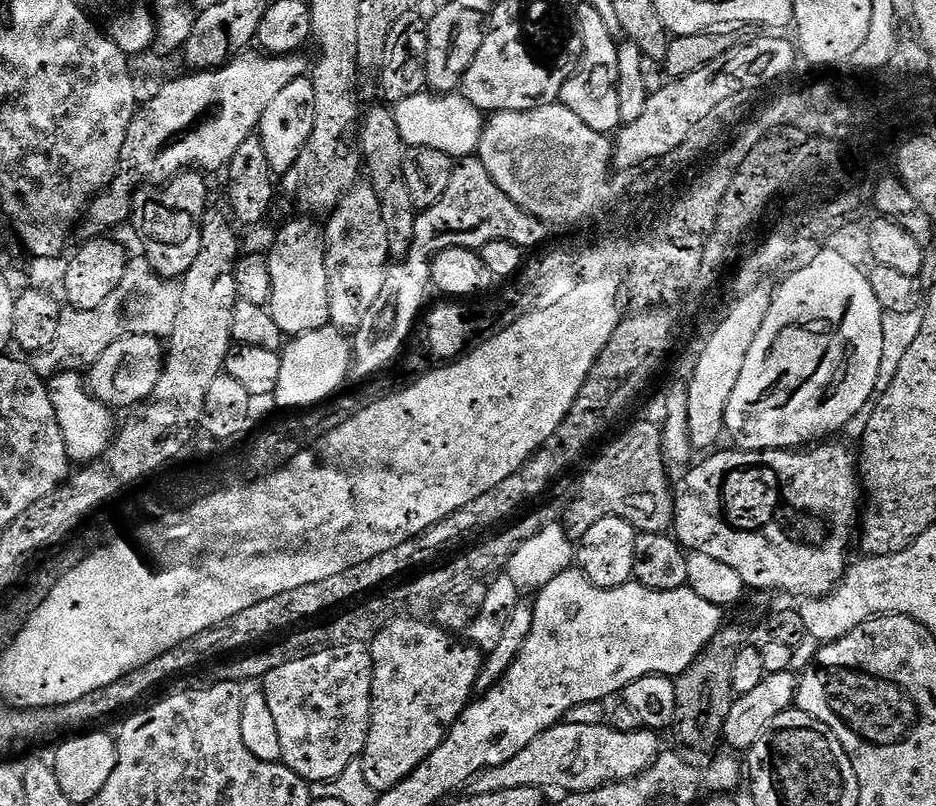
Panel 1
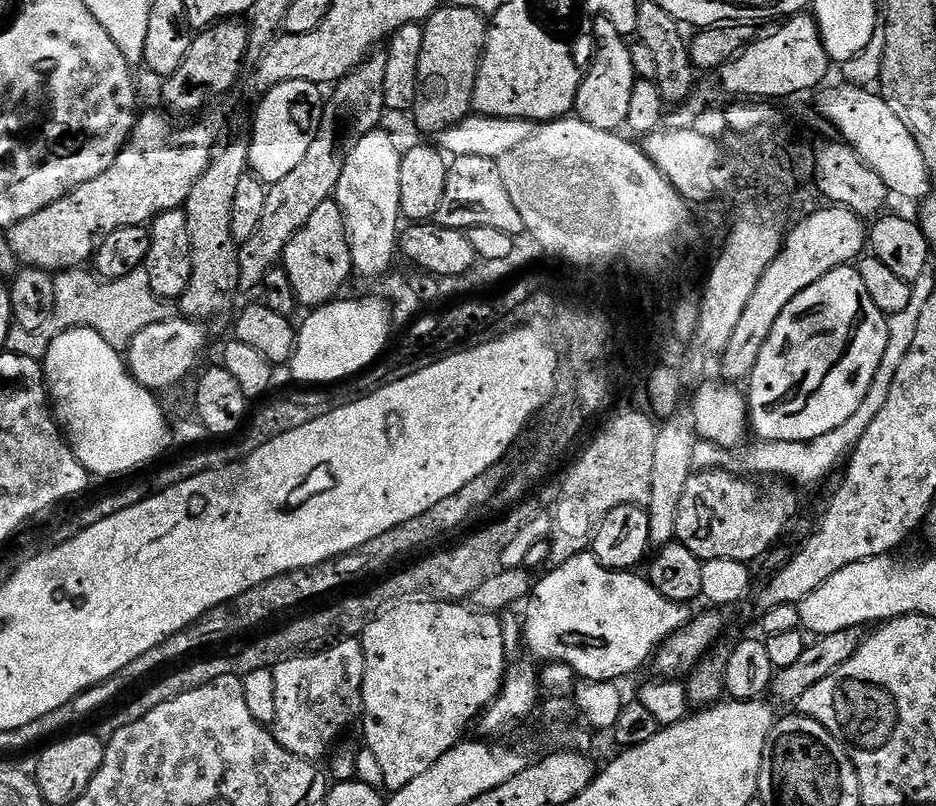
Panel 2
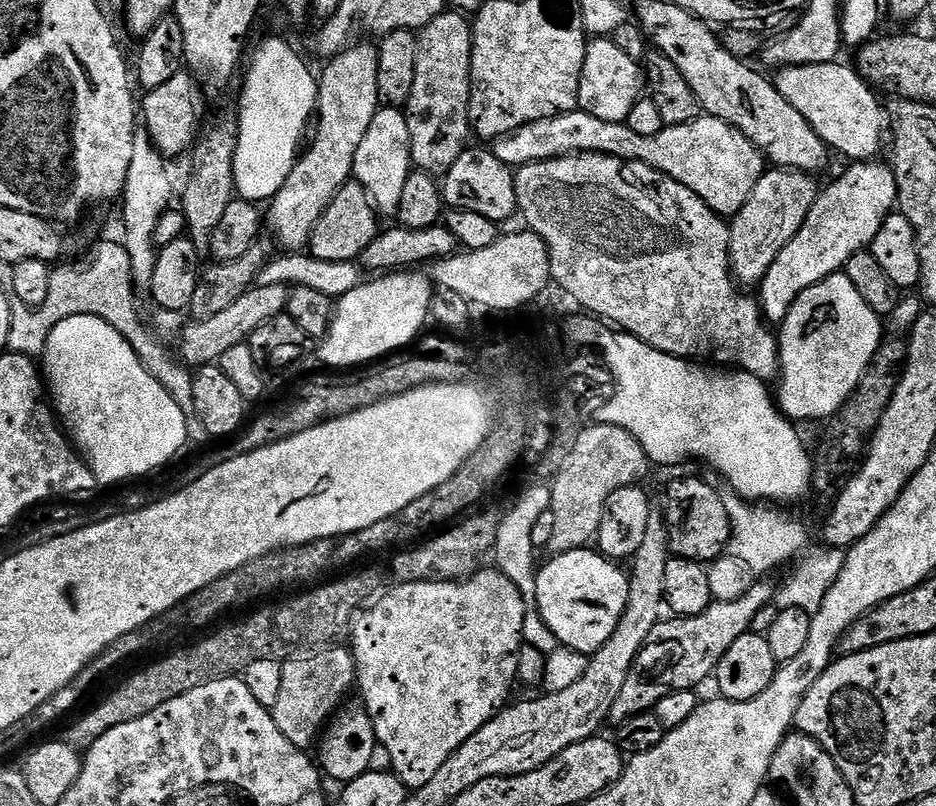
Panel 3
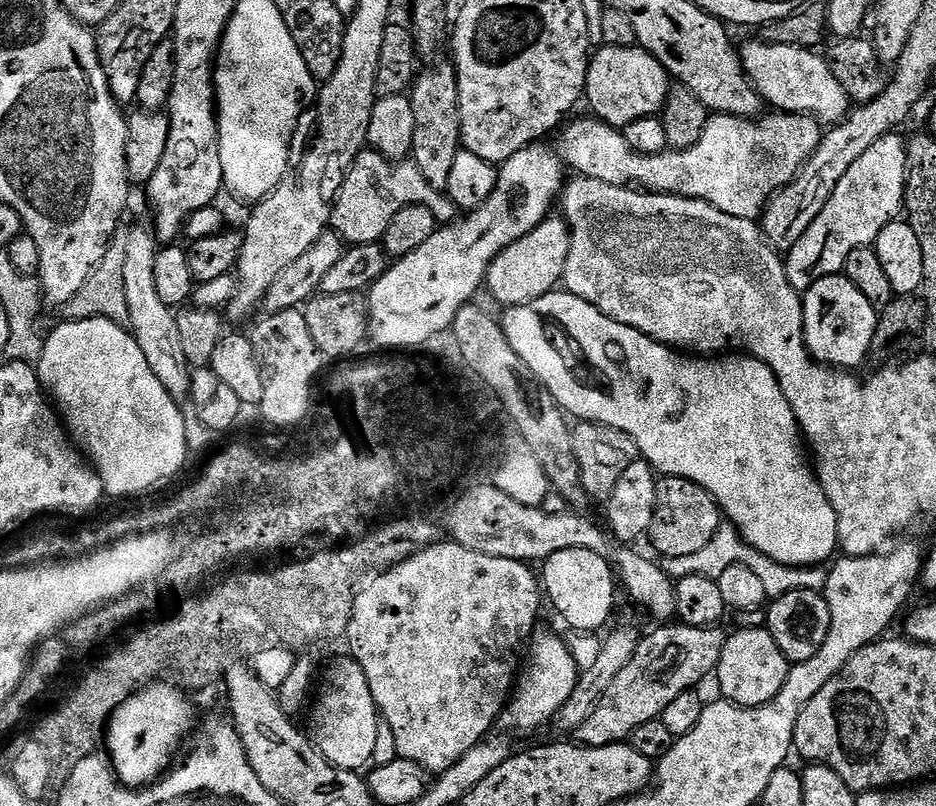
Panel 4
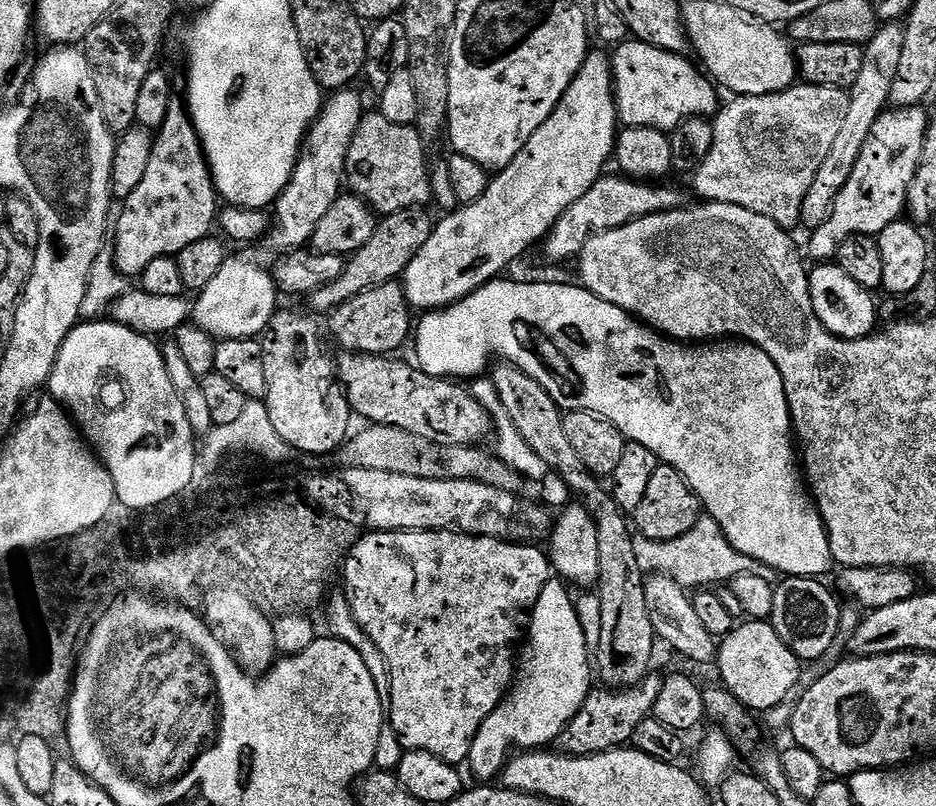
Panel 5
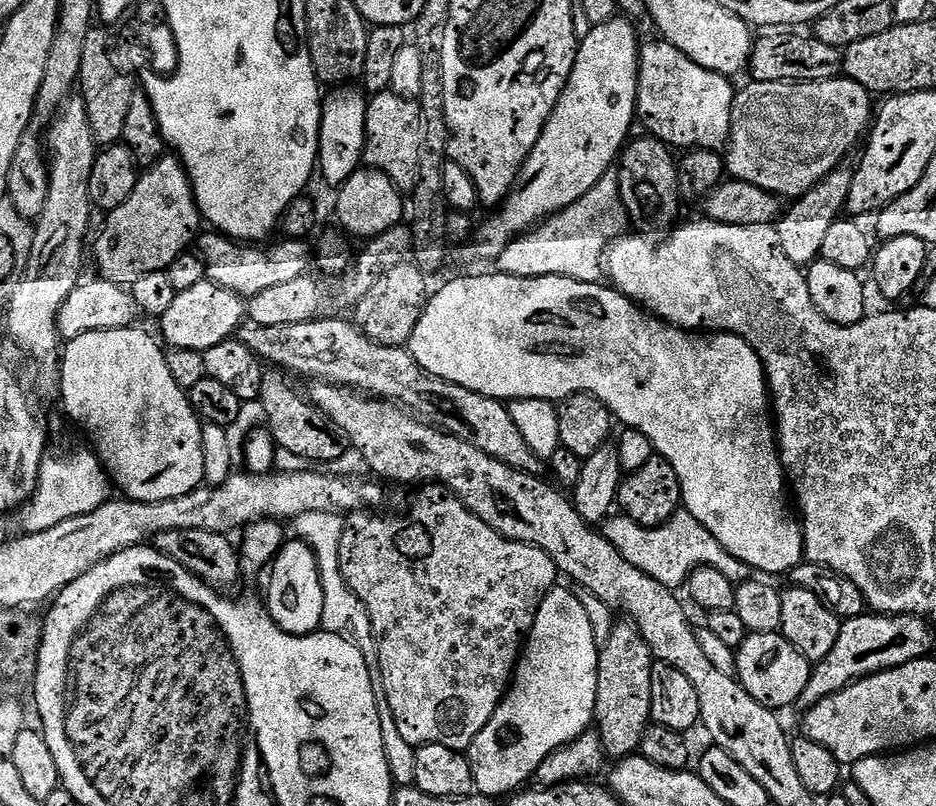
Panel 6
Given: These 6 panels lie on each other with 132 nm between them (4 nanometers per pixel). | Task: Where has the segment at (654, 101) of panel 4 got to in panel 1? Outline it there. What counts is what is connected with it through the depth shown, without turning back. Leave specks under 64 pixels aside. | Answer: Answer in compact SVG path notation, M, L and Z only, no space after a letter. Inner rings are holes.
M586 2L576 8L576 18L582 30L584 43L584 57L574 75L568 79L566 86L562 86L559 103L566 105L590 130L598 130L605 134L612 134L621 127L620 105L618 99L618 50L620 44L617 37L606 30L606 22L602 22L602 14L594 10Z

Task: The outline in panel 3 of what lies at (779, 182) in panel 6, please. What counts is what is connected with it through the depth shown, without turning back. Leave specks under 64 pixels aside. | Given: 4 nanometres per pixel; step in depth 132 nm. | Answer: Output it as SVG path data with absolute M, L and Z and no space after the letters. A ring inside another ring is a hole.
M577 110L530 122L517 132L500 137L490 150L513 170L521 169L525 164L557 160L581 152L601 152L603 156L616 156L625 162L642 162L674 178L674 182L686 186L686 190L694 190L706 206L725 218L737 216L742 206L746 206L754 186L758 186L758 178L766 171L764 153L756 149L746 134L707 114L701 114L689 124L673 128L665 126L658 134L647 136L630 130L626 122L602 122L602 118L594 118L594 114Z

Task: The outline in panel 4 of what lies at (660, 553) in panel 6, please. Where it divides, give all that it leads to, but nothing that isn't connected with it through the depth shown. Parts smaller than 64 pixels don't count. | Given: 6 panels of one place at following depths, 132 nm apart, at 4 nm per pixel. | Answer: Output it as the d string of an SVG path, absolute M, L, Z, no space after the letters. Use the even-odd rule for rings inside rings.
M727 520L721 521L709 545L702 547L695 554L688 554L681 558L666 558L663 561L662 567L664 572L673 580L689 577L690 574L702 574L703 577L716 580L722 576L723 571L730 565L744 565L748 570L752 570L761 579L762 586L765 587L769 599L772 600L794 589L814 589L821 591L827 580L827 571L821 567L794 568L788 564L774 562L768 555L754 550L752 546L741 539L740 532Z

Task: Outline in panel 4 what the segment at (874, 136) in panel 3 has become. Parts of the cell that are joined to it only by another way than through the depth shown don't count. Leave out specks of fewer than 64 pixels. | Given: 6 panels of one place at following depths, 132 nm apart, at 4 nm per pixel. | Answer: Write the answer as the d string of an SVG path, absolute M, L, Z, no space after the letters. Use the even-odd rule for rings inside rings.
M753 38L745 48L741 47L739 49L739 53L744 73L752 81L752 85L758 90L760 97L764 99L765 105L772 107L773 104L773 109L776 112L811 114L824 126L835 126L849 115L850 101L846 90L842 90L842 85L838 83L838 78L834 78L827 59L823 55L817 54L813 49L782 46L781 44L766 44L759 38Z

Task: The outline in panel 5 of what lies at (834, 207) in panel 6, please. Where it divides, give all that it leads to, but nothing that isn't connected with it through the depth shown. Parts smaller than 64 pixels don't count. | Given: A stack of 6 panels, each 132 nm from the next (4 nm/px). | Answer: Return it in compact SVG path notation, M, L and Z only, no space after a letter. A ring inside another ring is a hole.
M893 22L881 25L870 43L863 47L861 73L858 74L854 86L848 90L849 106L846 110L846 117L839 126L838 135L834 138L830 152L819 166L817 177L811 183L810 191L800 207L801 225L806 226L807 231L815 231L818 226L826 222L832 213L833 202L841 193L842 187L846 186L846 182L849 181L853 166L858 162L858 155L861 154L862 146L866 144L866 138L869 137L874 122L887 109L890 89L894 84L898 67L901 65L904 45L904 29L899 23Z

